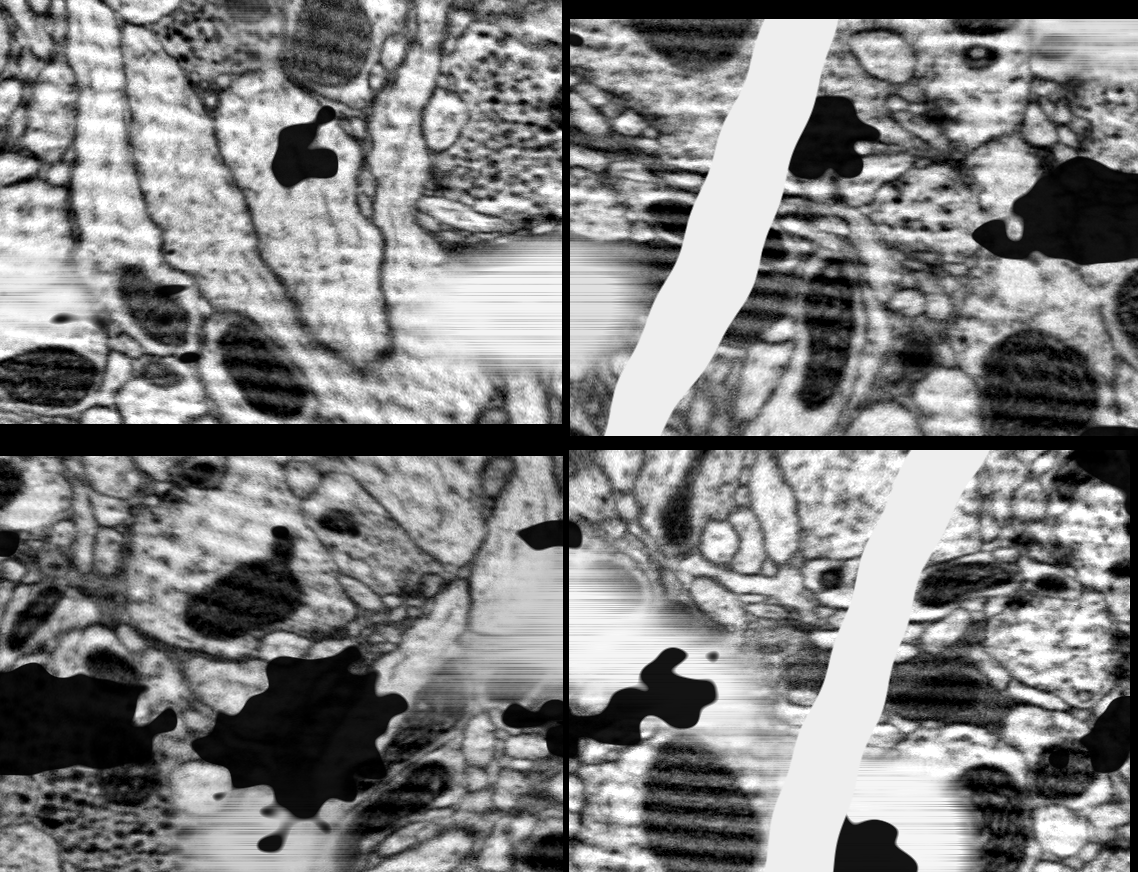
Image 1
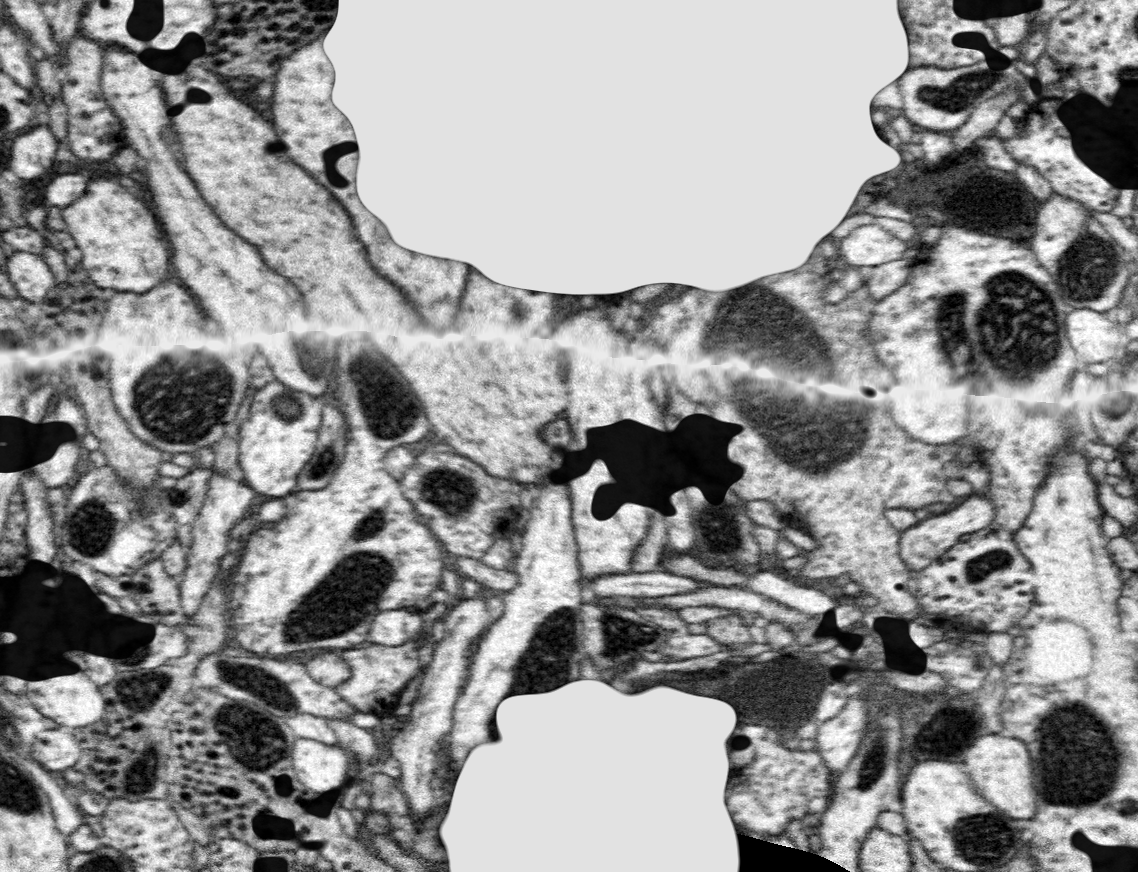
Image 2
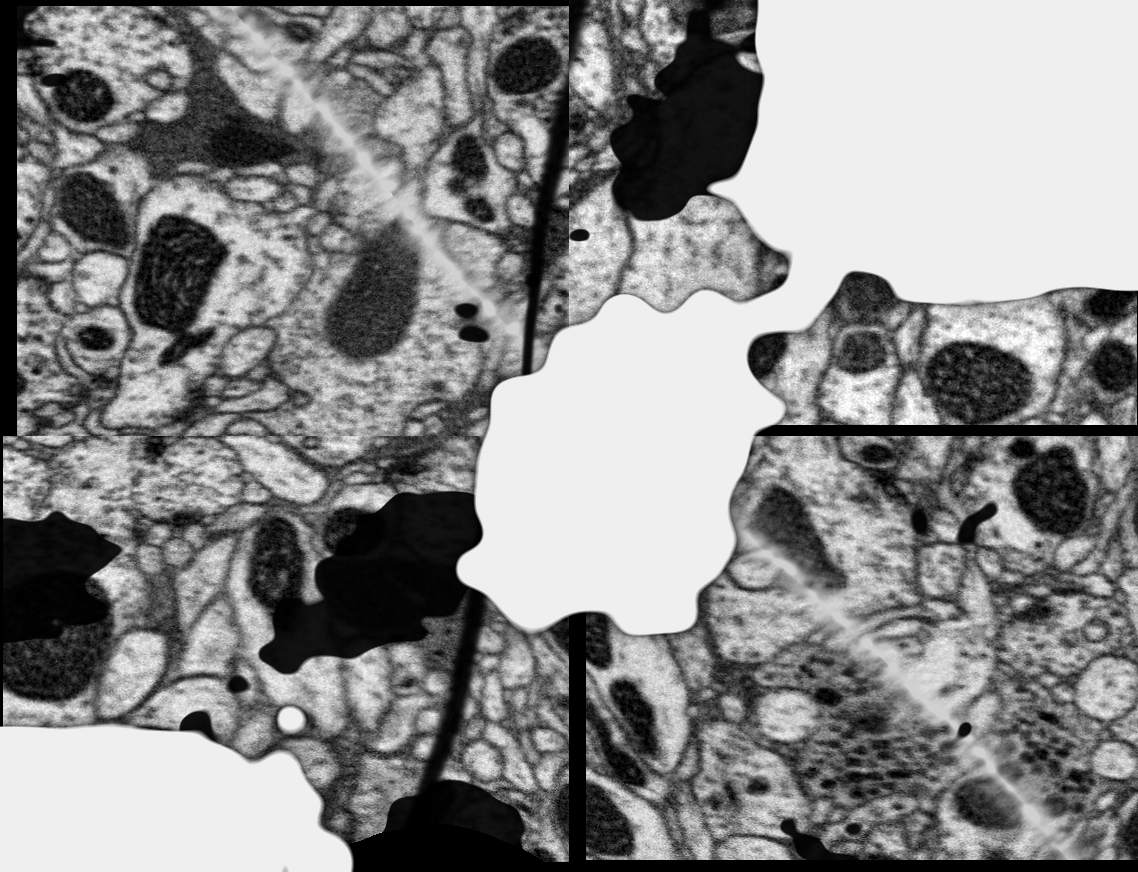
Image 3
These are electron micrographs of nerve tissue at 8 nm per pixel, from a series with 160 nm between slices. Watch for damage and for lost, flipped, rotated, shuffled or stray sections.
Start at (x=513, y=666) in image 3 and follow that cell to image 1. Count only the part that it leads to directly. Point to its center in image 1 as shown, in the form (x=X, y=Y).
(x=479, y=740)

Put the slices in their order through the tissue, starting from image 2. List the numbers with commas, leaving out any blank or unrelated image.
2, 1, 3

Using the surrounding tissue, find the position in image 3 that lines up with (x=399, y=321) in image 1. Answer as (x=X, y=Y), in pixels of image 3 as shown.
(x=615, y=288)

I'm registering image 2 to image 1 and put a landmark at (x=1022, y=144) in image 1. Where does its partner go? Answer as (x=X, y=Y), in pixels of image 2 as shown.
(x=1065, y=506)

